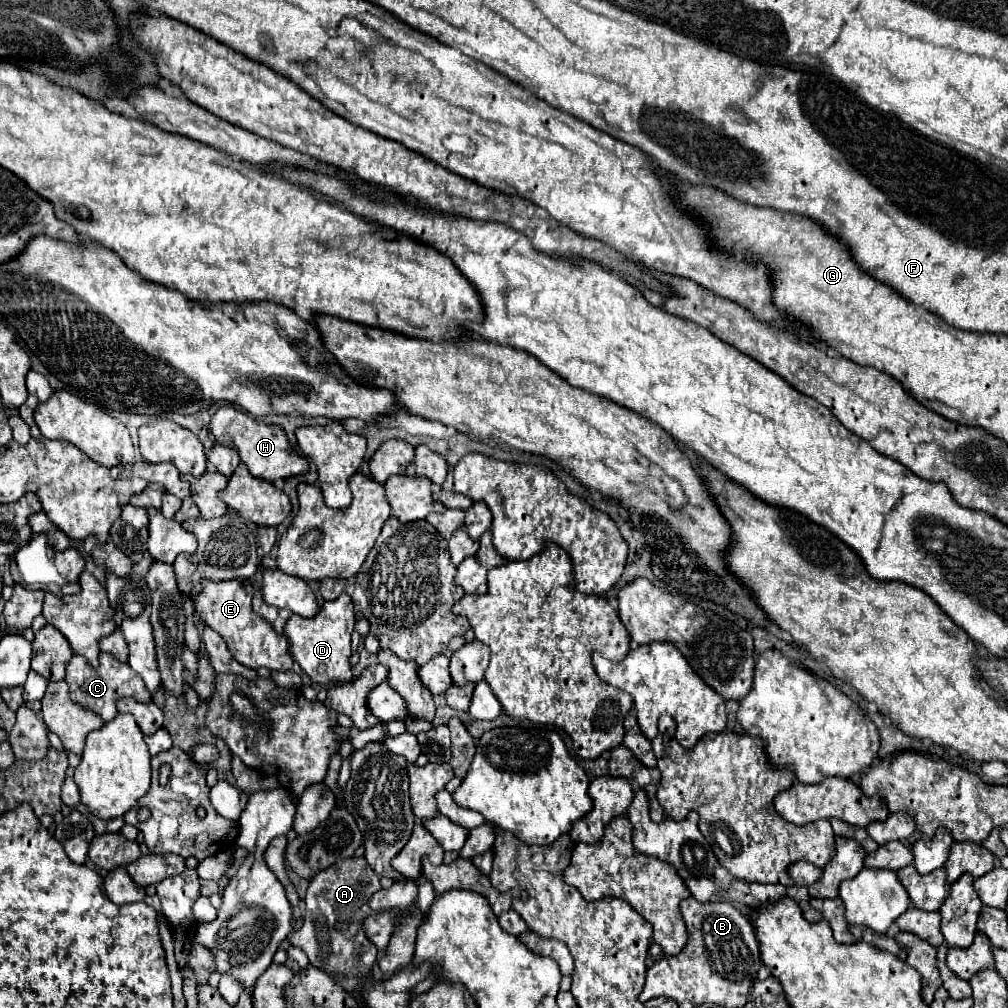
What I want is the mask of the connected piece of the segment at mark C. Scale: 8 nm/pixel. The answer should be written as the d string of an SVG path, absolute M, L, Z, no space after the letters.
M101 653L99 657L99 667L91 667L85 657L75 655L73 661L69 663L67 669L67 679L69 683L69 691L71 691L71 699L77 701L79 705L83 705L85 709L91 709L95 713L99 713L103 717L103 721L111 721L117 715L115 703L123 697L133 697L139 703L149 703L151 701L151 693L145 687L145 683L141 681L141 677L137 677L137 673L133 673L133 669L129 669L127 663L117 661L115 657L111 657L109 653Z

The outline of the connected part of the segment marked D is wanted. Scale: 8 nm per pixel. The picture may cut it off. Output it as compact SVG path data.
M343 593L339 595L335 601L327 601L319 613L311 619L301 619L297 615L293 615L287 623L283 633L289 639L289 651L295 659L295 663L299 663L299 667L303 669L305 675L309 675L309 679L313 683L331 683L331 681L339 681L339 683L349 683L353 679L351 673L351 633L355 627L355 613L353 613L353 603L349 601L349 595Z

